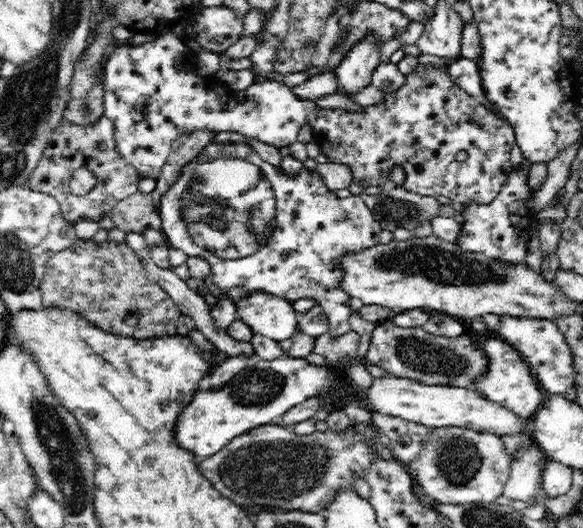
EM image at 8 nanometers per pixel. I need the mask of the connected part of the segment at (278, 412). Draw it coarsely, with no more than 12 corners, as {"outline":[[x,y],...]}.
{"outline":[[304,358],[247,365],[201,389],[178,446],[209,460],[308,398],[362,394]]}

